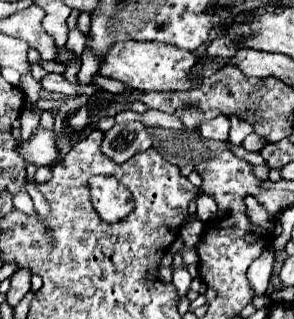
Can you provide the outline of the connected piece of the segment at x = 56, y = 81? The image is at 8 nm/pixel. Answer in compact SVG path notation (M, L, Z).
M48 73L44 79L42 79L42 87L46 91L54 91L54 93L60 93L60 95L87 95L92 96L96 92L93 84L78 85L78 83L70 83L66 81L64 75L60 73Z

